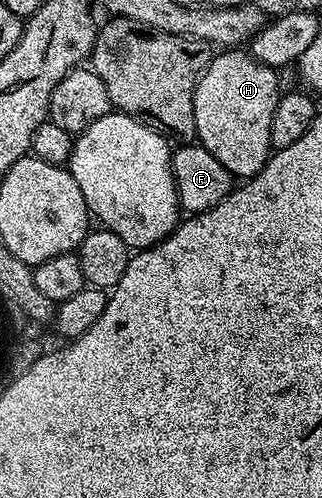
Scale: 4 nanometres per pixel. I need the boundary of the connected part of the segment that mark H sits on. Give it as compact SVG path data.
M226 48L211 57L194 93L197 141L228 168L235 179L252 178L270 159L272 116L280 97L279 71L257 62L242 48Z

